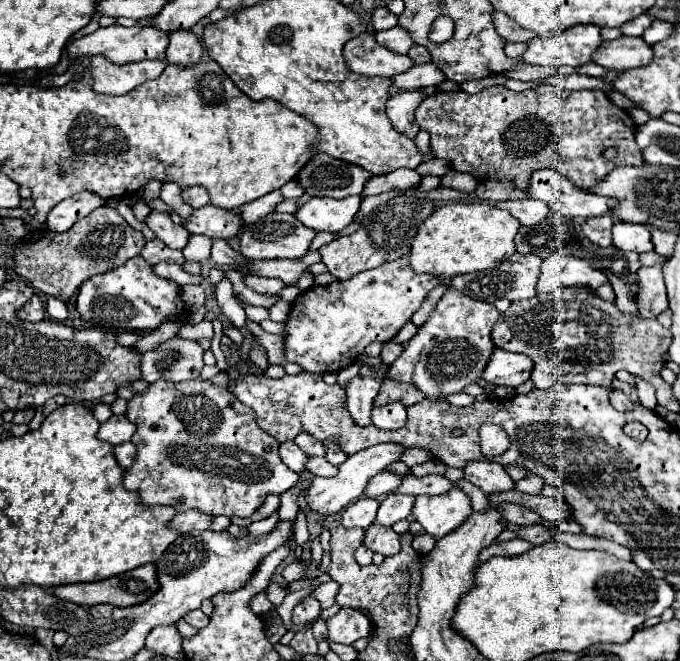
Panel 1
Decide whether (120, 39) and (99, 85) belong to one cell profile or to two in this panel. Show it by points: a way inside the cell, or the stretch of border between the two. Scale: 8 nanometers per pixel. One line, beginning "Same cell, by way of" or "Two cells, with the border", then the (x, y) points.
Two cells, with the border (92, 58), (94, 55), (102, 54), (118, 65), (145, 60), (165, 60)

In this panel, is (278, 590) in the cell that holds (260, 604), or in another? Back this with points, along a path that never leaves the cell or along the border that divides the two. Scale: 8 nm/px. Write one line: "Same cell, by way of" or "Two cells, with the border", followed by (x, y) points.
Two cells, with the border (265, 591), (268, 594), (268, 599), (272, 602), (272, 605), (274, 605), (274, 608)

